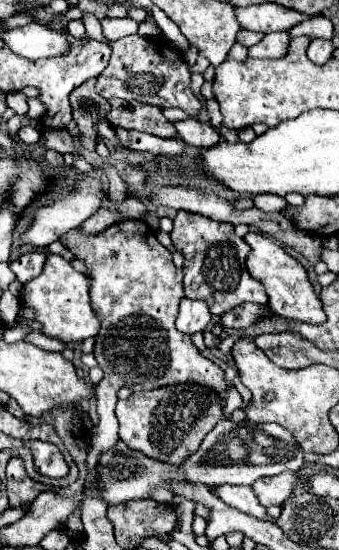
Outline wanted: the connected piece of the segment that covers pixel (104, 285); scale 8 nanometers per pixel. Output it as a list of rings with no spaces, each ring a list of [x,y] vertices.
[[[124,220],[96,236],[70,230],[60,242],[86,262],[92,280],[92,308],[102,324],[92,352],[98,366],[104,370],[104,378],[94,386],[100,422],[92,428],[90,450],[86,456],[86,486],[90,486],[90,482],[94,482],[94,466],[98,466],[98,454],[110,450],[110,446],[116,446],[118,442],[114,408],[120,388],[138,392],[170,384],[200,384],[216,392],[220,398],[226,398],[230,384],[224,378],[224,370],[204,358],[188,334],[176,330],[178,302],[184,298],[184,272],[174,266],[170,250],[156,240],[154,230],[146,222]]]

